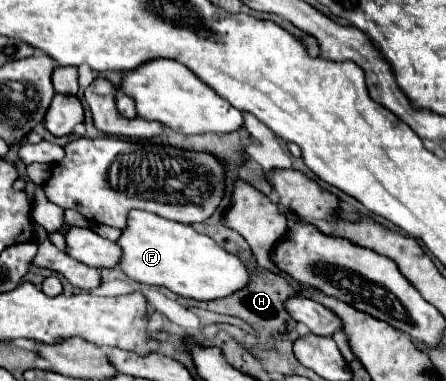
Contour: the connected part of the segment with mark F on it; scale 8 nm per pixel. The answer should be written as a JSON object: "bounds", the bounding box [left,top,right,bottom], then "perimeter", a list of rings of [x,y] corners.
{"bounds":[117,210,247,298],"perimeter":[[[131,210],[117,244],[123,252],[119,270],[125,276],[141,284],[163,286],[183,298],[223,298],[247,284],[247,270],[235,254],[225,252],[209,236],[195,232],[191,226],[177,224],[151,212]]]}

